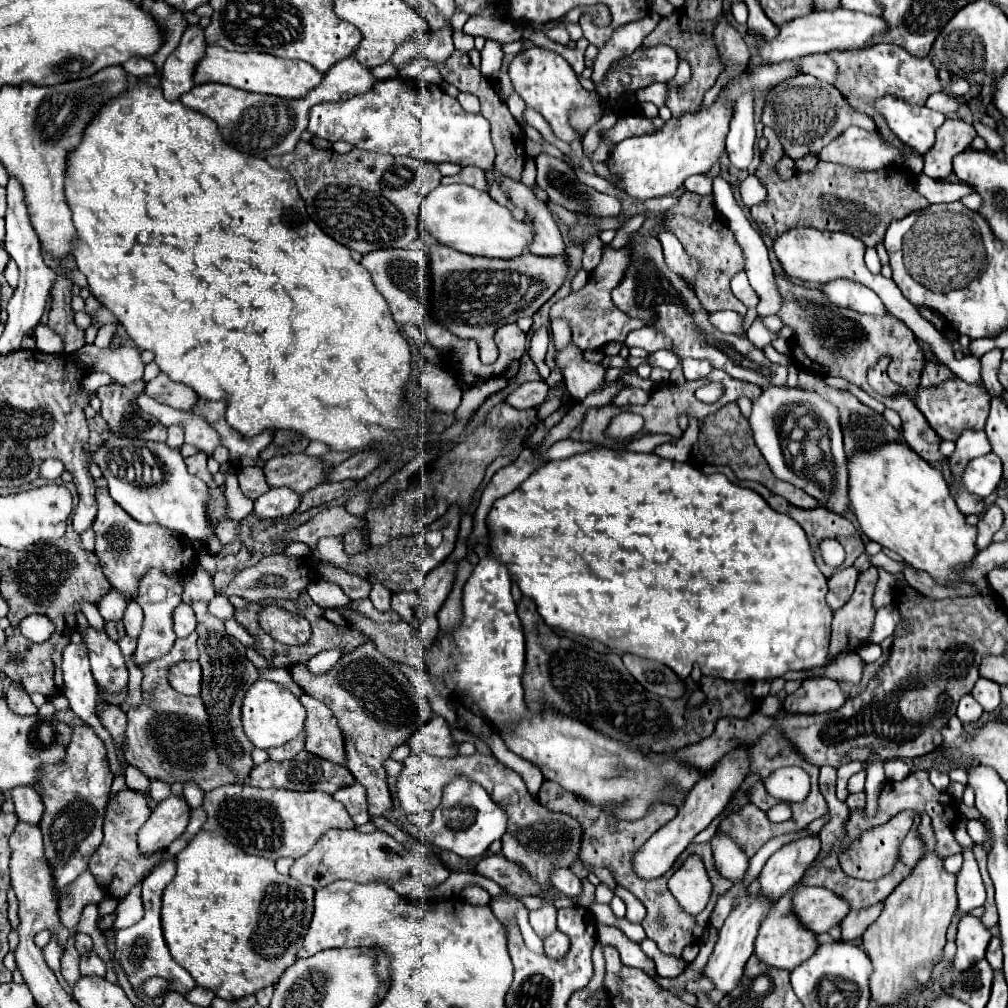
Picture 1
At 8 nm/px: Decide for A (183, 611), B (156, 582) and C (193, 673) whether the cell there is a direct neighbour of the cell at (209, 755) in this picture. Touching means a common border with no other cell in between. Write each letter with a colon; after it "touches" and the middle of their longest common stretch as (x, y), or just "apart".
A: touches (185, 637)
B: touches (161, 656)
C: touches (171, 685)

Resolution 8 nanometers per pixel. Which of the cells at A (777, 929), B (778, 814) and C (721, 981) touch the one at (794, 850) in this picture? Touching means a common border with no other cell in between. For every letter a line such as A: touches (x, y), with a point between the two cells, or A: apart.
A: touches (783, 895)
B: apart
C: touches (765, 898)

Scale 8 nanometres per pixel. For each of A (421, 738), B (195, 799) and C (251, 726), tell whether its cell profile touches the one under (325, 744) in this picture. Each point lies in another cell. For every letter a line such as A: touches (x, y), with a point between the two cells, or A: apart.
A: apart
B: apart
C: touches (305, 713)

